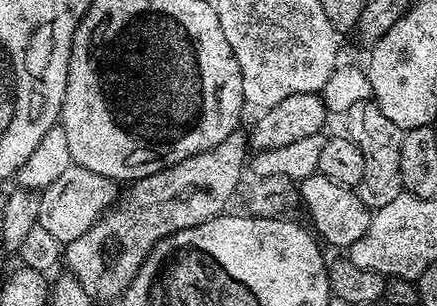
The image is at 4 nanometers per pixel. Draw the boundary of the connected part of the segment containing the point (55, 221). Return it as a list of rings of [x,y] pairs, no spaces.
[[[70,166],[52,184],[43,188],[39,195],[38,226],[49,229],[53,237],[64,245],[77,241],[81,233],[85,233],[106,212],[115,206],[121,195],[121,187],[116,180],[101,177],[101,173],[93,173],[84,167]]]

